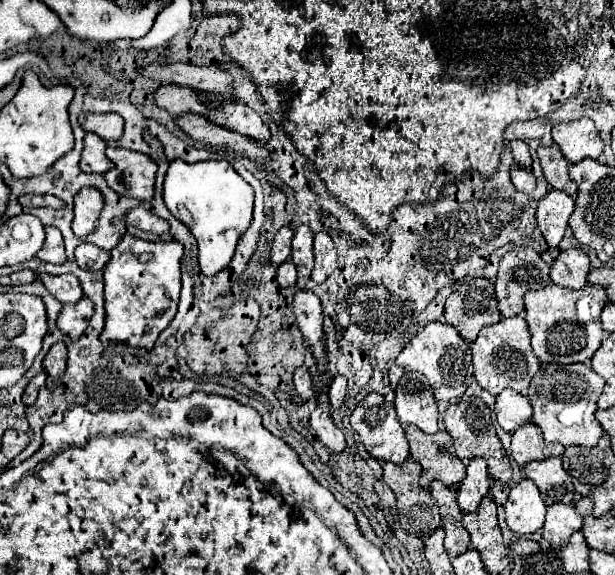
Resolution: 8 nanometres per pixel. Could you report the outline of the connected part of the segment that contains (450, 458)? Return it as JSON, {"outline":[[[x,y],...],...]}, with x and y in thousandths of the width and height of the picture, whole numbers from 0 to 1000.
{"outline":[[[663,739],[660,763],[667,770],[667,791],[686,809],[683,840],[689,850],[702,837],[719,837],[725,847],[745,847],[754,833],[758,809],[738,791],[735,760],[728,750],[712,750],[706,757],[686,753],[680,743]]]}

